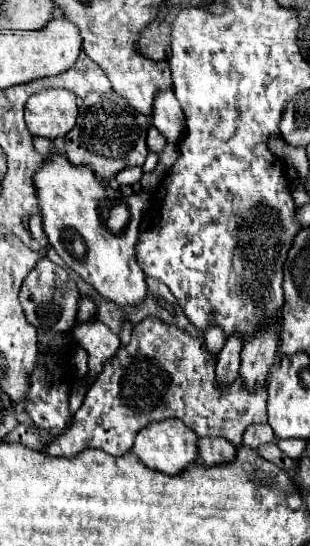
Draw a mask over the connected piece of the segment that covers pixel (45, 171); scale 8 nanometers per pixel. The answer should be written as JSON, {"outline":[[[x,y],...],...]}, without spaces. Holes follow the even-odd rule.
{"outline":[[[54,155],[52,159],[44,161],[44,167],[34,177],[36,191],[38,191],[38,205],[42,213],[42,227],[62,257],[62,261],[78,273],[90,287],[96,289],[100,297],[110,303],[116,303],[120,309],[124,307],[138,307],[146,301],[148,285],[146,275],[136,263],[134,245],[138,241],[138,225],[142,213],[152,197],[148,191],[140,191],[128,197],[122,197],[118,189],[112,191],[104,181],[96,179],[88,167],[74,167],[64,155]],[[118,201],[126,203],[130,211],[130,221],[120,233],[112,233],[106,227],[108,211]]]}

